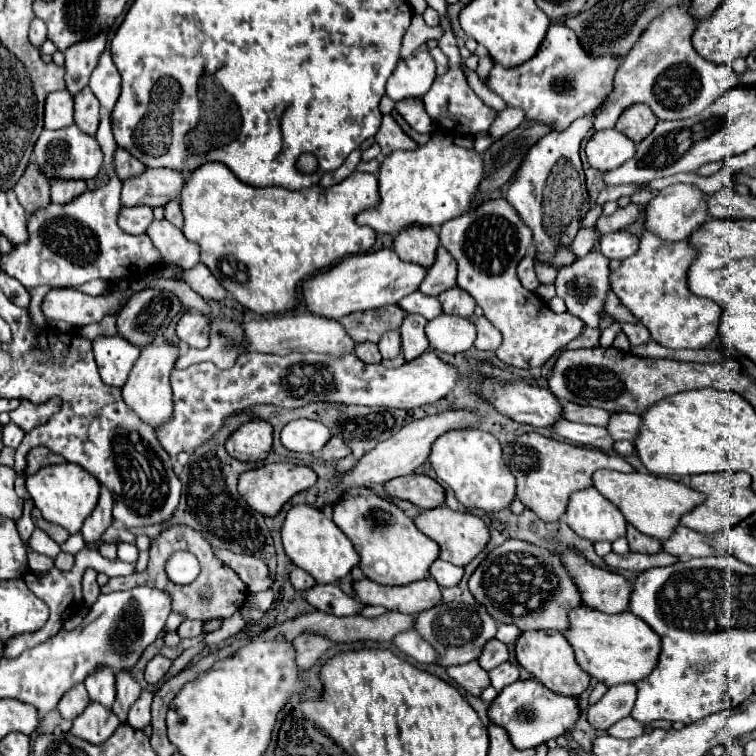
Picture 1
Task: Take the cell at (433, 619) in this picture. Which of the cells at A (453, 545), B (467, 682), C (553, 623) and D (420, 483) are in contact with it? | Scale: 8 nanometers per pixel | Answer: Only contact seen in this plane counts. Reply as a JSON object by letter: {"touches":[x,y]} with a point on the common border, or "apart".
{"A":"apart","B":{"touches":[461,663]},"C":{"touches":[488,612]},"D":"apart"}

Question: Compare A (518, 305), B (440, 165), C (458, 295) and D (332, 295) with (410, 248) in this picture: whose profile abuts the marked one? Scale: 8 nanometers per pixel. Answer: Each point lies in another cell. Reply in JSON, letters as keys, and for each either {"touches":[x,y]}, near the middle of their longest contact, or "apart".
{"A":{"touches":[439,239]},"B":{"touches":[421,224]},"C":"apart","D":{"touches":[408,261]}}

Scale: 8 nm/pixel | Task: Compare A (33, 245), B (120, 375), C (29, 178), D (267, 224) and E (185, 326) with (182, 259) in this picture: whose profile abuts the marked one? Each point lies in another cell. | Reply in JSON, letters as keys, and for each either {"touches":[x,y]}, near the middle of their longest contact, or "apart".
{"A":{"touches":[161,255]},"B":"apart","C":"apart","D":{"touches":[192,241]},"E":"apart"}

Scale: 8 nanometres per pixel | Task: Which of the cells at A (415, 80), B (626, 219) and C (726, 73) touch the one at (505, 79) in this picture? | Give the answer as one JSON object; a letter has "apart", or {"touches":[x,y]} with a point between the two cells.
{"A":"apart","B":"apart","C":{"touches":[613,79]}}

